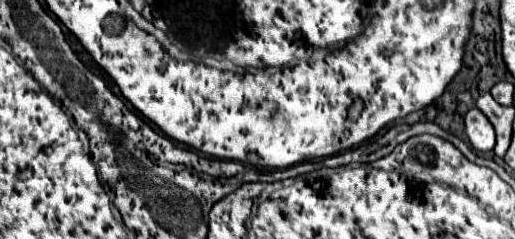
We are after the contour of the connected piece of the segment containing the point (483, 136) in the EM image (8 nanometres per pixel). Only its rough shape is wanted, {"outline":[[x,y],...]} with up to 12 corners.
{"outline":[[479,109],[465,115],[465,131],[475,151],[493,151],[495,129]]}

